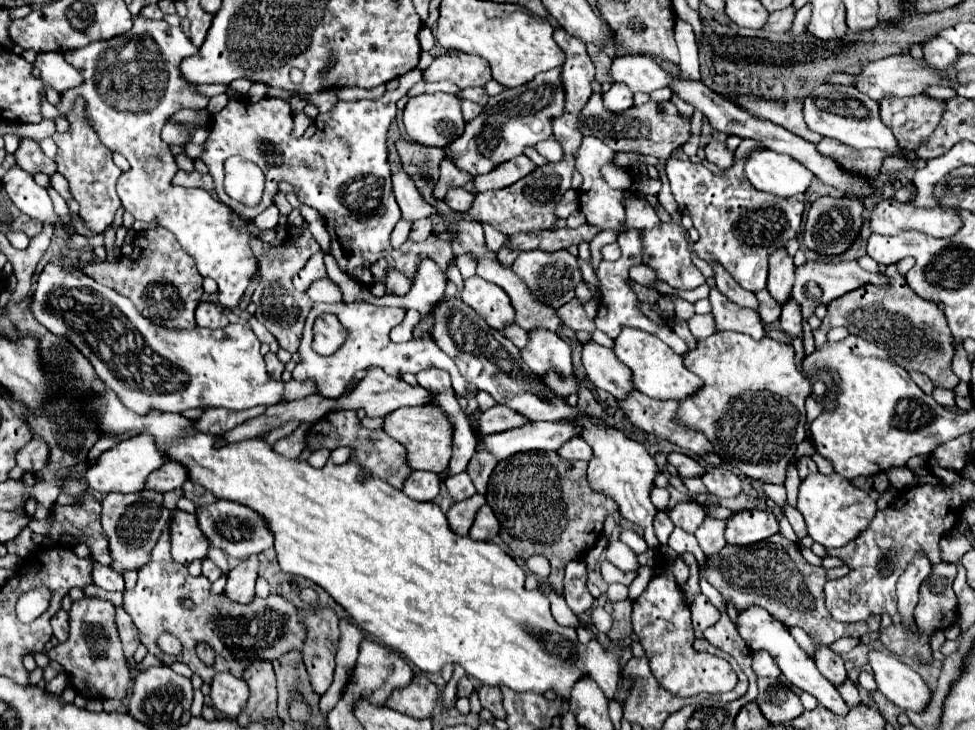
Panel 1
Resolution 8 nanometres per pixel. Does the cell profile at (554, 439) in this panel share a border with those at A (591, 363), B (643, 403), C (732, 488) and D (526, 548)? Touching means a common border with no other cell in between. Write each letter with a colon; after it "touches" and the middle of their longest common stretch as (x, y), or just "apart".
A: apart
B: apart
C: apart
D: touches (527, 450)

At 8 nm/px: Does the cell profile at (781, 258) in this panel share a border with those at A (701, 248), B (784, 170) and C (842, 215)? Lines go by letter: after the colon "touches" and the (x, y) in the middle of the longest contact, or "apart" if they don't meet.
A: touches (768, 264)
B: apart
C: apart

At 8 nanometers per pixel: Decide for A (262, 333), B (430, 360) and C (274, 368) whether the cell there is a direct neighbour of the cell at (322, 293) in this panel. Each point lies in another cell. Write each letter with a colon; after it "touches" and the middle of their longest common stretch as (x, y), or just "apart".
A: apart
B: touches (327, 302)
C: apart

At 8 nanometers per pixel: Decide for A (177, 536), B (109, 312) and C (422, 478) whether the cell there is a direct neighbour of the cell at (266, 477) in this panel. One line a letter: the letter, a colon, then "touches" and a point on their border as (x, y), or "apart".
A: apart
B: touches (133, 409)
C: touches (414, 498)

